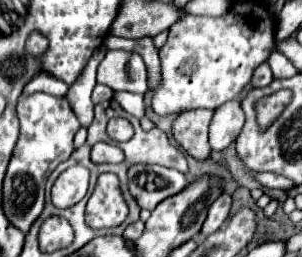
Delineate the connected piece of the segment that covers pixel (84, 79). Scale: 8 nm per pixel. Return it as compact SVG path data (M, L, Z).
M101 45L93 57L89 59L89 63L85 65L83 73L77 77L77 81L69 87L67 91L67 101L71 103L71 109L75 111L79 123L83 127L89 127L91 121L93 121L93 101L91 101L91 93L93 93L93 87L95 87L95 71L97 71L97 65L101 63L101 59L105 57L107 49Z

